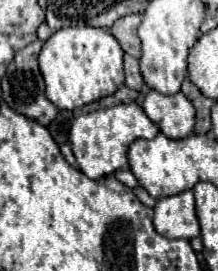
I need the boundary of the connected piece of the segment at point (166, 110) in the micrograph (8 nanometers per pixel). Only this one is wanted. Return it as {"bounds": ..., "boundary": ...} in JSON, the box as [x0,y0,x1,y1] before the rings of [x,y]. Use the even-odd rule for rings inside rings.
{"bounds":[142,91,196,139],"boundary":[[[150,91],[144,97],[142,107],[152,121],[158,121],[160,131],[170,139],[182,139],[194,131],[196,111],[182,91],[174,95],[162,95],[158,91]]]}

